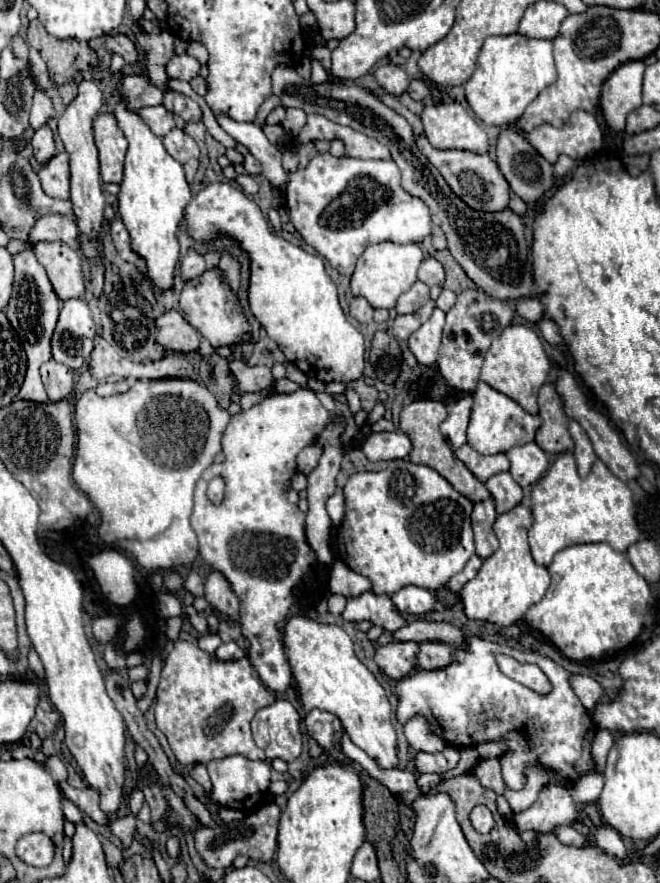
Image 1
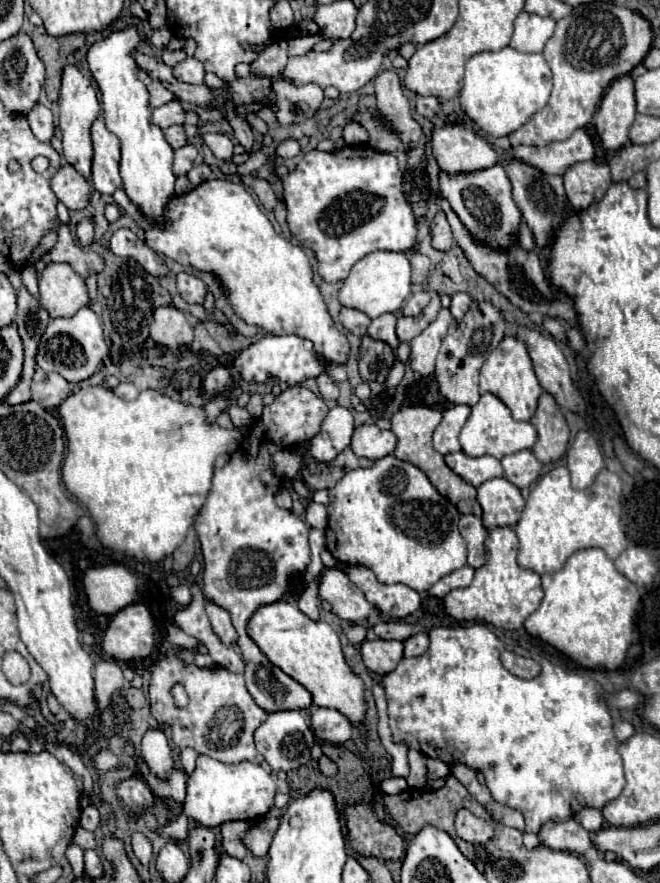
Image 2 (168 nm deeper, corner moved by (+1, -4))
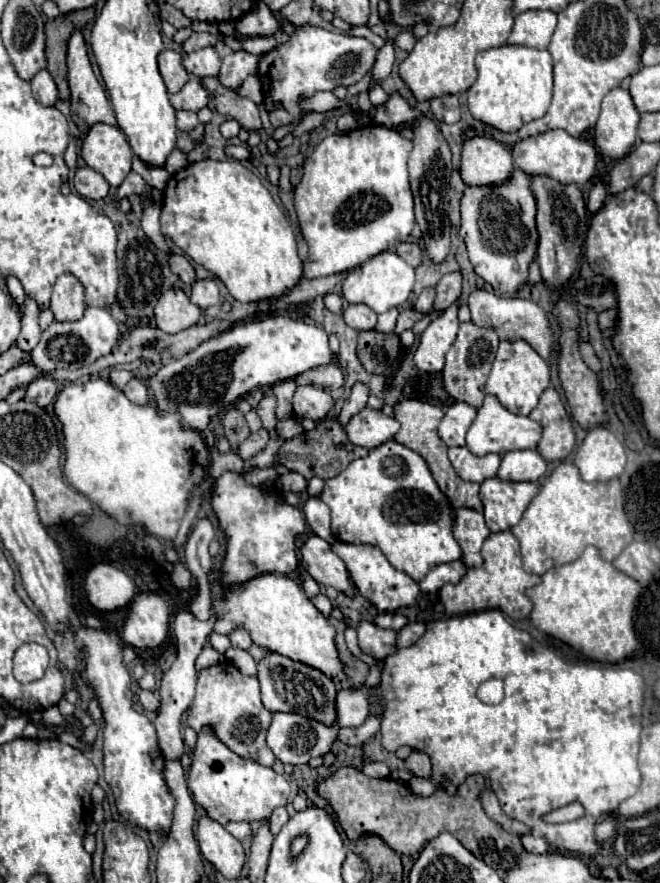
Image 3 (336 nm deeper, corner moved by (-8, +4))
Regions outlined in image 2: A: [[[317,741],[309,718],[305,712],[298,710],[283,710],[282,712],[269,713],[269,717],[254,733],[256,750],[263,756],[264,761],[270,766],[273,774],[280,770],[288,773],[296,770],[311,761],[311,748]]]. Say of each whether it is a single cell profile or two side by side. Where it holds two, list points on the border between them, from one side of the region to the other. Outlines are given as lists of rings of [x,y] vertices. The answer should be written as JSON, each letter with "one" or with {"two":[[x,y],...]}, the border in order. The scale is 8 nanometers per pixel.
{"A":"one"}

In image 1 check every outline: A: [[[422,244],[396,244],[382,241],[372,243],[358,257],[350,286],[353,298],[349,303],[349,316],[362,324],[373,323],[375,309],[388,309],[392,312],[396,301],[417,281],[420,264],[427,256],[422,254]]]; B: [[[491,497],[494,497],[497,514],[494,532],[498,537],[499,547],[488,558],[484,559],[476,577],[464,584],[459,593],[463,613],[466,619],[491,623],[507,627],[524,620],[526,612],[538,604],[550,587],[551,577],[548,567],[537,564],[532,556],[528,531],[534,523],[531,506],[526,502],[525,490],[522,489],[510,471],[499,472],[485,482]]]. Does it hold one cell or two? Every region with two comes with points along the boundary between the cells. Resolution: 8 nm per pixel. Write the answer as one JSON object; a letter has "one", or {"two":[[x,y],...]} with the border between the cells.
{"A":{"two":[[353,297],[362,295],[375,308]]},"B":{"two":[[524,500],[511,507],[498,514]]}}

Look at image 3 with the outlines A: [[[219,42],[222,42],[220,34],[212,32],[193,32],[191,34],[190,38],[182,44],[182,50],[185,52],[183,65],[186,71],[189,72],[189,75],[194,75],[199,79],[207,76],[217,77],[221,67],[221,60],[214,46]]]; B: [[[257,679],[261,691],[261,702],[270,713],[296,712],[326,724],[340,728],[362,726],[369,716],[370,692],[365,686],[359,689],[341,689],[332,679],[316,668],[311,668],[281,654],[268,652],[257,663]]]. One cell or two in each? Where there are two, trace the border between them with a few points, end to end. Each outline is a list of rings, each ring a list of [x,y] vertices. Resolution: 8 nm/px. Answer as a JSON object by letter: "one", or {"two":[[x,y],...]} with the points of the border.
{"A":{"two":[[213,47],[202,47],[185,54]]},"B":{"two":[[338,687],[334,699],[336,707],[334,724]]}}

